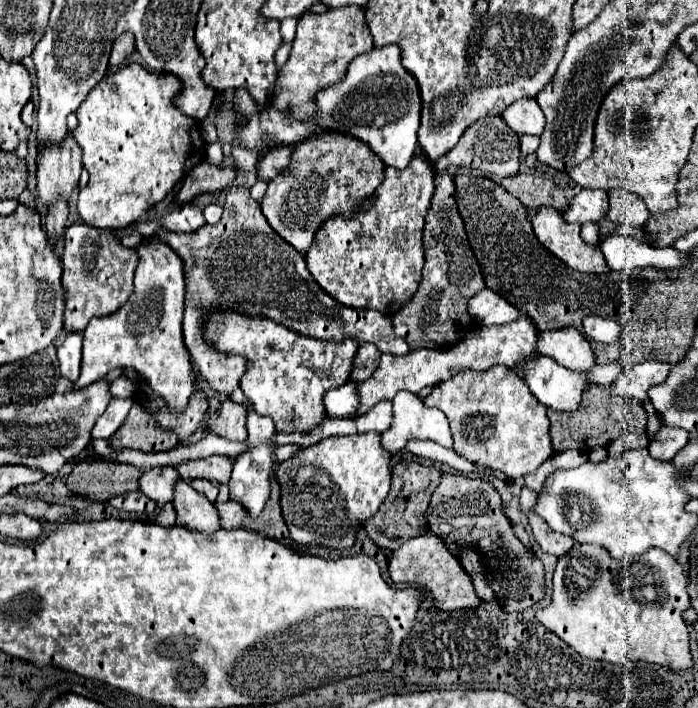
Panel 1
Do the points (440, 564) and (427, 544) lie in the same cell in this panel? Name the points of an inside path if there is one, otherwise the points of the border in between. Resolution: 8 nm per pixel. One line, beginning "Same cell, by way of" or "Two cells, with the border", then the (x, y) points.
Same cell, by way of (443, 561)

